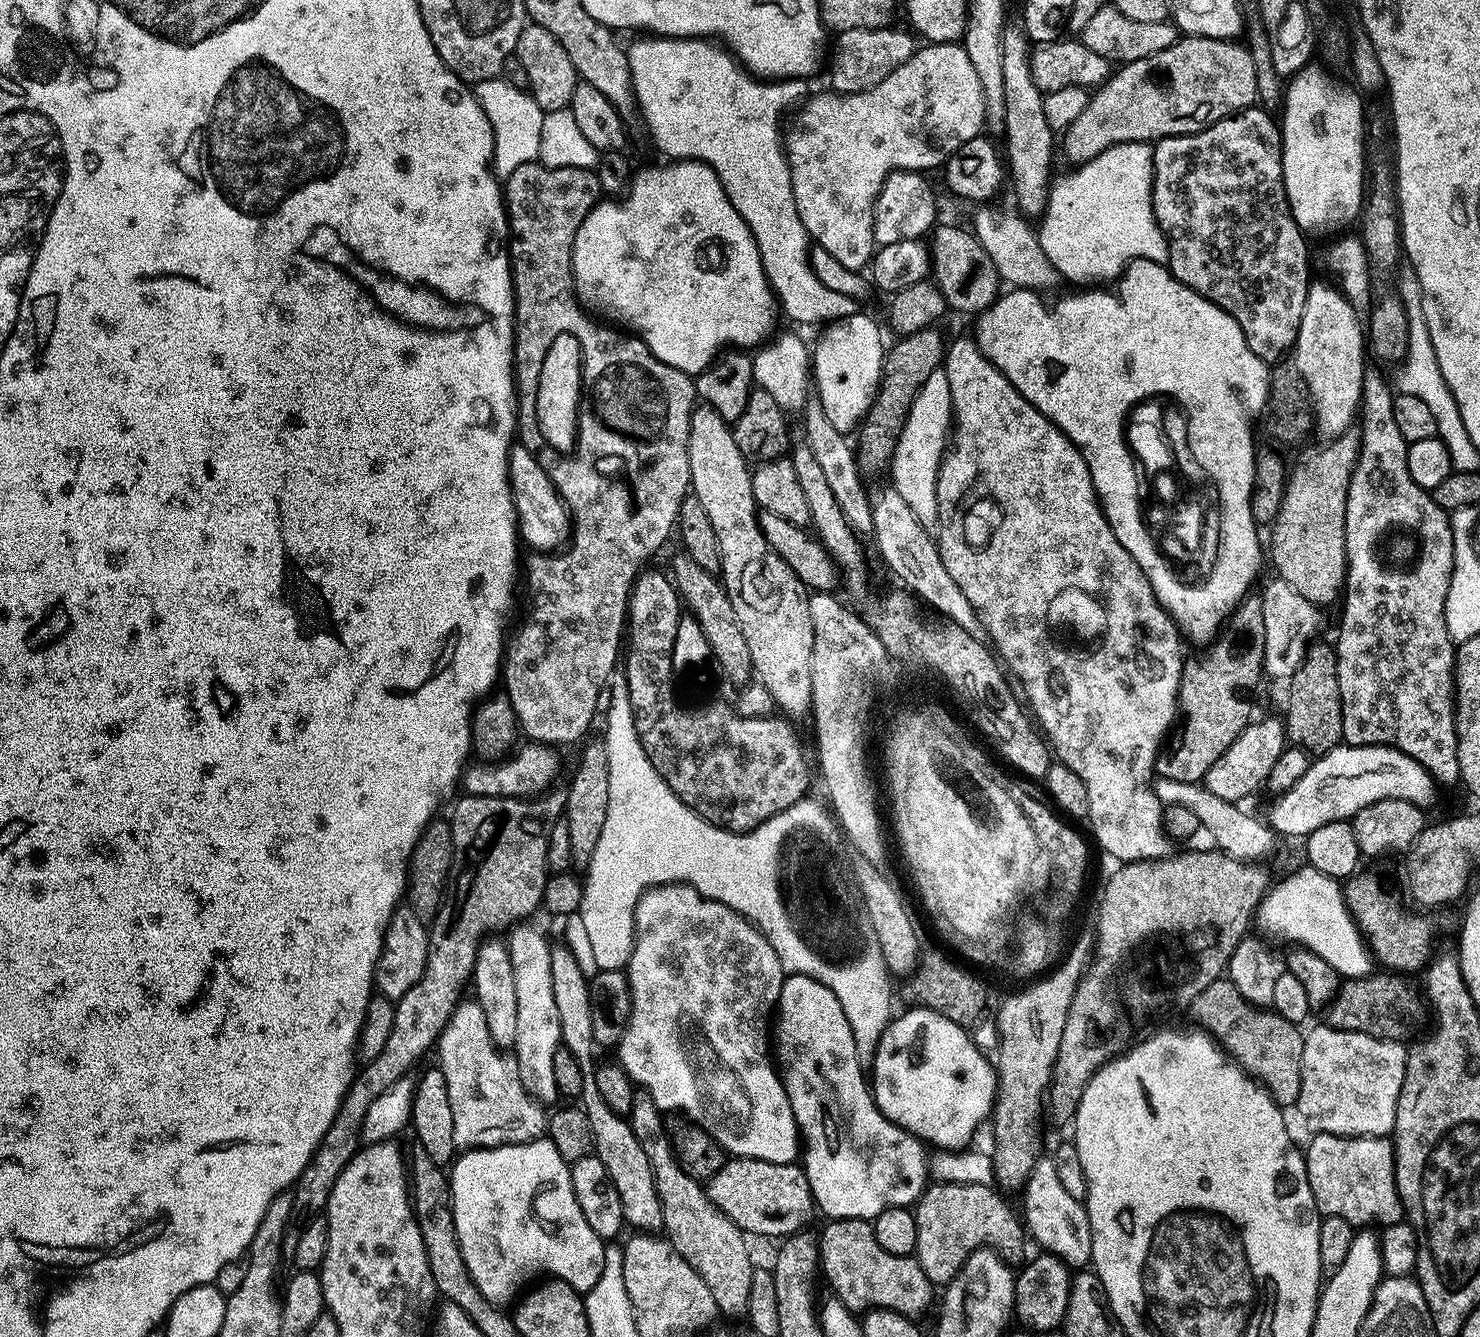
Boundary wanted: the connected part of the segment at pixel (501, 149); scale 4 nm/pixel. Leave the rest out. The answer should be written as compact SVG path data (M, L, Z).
M508 78L487 80L475 85L476 101L486 110L490 126L494 130L494 158L492 163L497 177L507 178L514 170L527 164L535 164L540 159L542 146L542 126L545 113L539 108L532 93L523 88L515 88Z

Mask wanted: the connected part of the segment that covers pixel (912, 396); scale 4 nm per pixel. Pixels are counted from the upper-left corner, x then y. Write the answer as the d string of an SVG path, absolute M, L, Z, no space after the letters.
M939 329L920 331L916 335L899 339L894 348L890 348L884 363L882 383L877 398L870 409L864 428L864 437L861 438L862 452L859 451L858 463L861 471L868 474L870 471L884 471L896 454L897 443L903 432L905 422L908 421L910 410L916 401L917 394L922 386L938 372L945 363L948 346L944 342Z

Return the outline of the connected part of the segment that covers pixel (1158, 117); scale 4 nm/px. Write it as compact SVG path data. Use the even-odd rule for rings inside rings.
M1189 36L1170 46L1170 50L1154 54L1154 58L1142 58L1138 62L1123 65L1108 83L1100 85L1095 95L1089 99L1086 110L1082 110L1082 118L1078 118L1078 122L1074 122L1074 126L1070 126L1068 131L1063 133L1065 158L1072 166L1089 164L1106 150L1123 144L1155 145L1166 138L1193 136L1218 122L1239 116L1257 103L1256 95L1260 92L1256 60L1242 45L1243 43L1230 40Z

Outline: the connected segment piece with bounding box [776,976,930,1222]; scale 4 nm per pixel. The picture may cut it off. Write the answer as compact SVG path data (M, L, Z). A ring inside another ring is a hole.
M804 976L787 977L781 985L780 1003L778 1005L778 1052L784 1064L783 1071L786 1073L784 1081L787 1090L787 1096L790 1098L796 1125L800 1128L802 1137L802 1167L808 1173L808 1181L812 1187L812 1193L816 1198L816 1205L821 1213L828 1215L829 1221L834 1220L866 1220L874 1222L886 1210L891 1208L912 1208L923 1196L925 1188L930 1184L930 1152L926 1147L925 1141L912 1133L900 1128L894 1122L890 1122L880 1112L880 1107L875 1102L875 1095L866 1079L866 1074L862 1072L863 1063L860 1055L857 1053L857 1044L854 1042L853 1030L850 1028L849 1019L846 1018L846 1012L842 1004L838 1001L837 995L834 994L827 986L818 983L816 979L810 979Z

